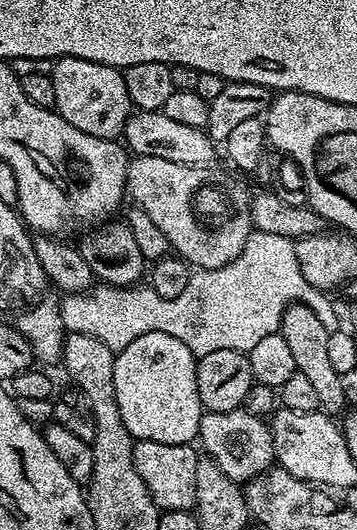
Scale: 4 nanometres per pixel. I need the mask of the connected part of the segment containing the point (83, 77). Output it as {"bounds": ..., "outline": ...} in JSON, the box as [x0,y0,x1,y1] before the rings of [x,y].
{"bounds":[51,57,135,139],"outline":[[[59,57],[52,62],[51,76],[55,83],[55,103],[53,109],[71,127],[79,127],[87,135],[95,135],[99,139],[117,139],[124,134],[125,121],[134,112],[135,106],[129,96],[129,84],[126,74],[113,65],[95,63],[78,57]]]}

